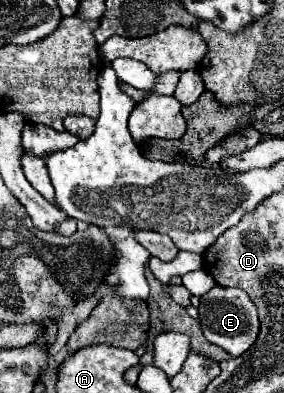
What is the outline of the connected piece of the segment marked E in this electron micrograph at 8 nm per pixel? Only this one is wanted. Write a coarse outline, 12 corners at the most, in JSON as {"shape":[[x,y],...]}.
{"shape":[[214,286],[200,298],[208,342],[230,356],[258,336],[258,314],[240,288]]}

